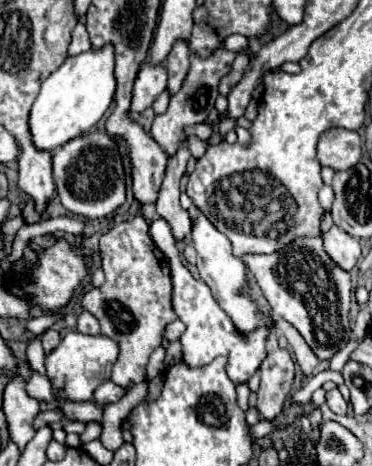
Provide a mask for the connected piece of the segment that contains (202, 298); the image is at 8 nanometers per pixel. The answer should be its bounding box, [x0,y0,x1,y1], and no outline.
[149,218,269,384]

